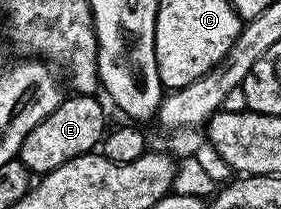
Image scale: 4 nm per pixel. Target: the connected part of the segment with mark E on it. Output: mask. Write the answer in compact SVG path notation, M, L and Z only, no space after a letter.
M71 94L62 100L21 142L21 150L17 159L22 162L32 174L52 172L57 166L69 162L73 158L85 155L86 152L95 152L100 147L105 135L103 128L103 108L95 101L91 94Z

